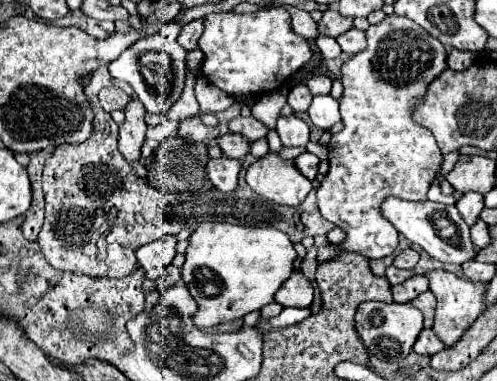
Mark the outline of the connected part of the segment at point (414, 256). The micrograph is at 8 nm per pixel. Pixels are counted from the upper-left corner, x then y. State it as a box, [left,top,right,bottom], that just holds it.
[393,249,419,269]

